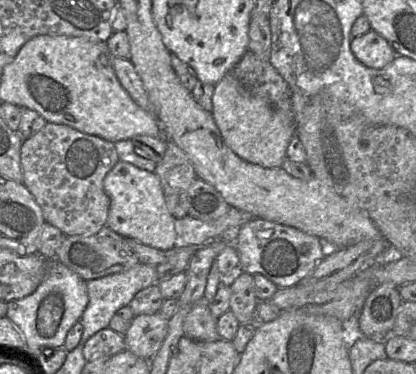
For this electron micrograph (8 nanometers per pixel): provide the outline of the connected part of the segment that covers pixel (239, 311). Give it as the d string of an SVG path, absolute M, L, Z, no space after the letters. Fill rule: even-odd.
M245 272L235 274L230 291L229 310L233 312L240 325L252 322L255 319L255 308L259 301L255 296L253 275Z

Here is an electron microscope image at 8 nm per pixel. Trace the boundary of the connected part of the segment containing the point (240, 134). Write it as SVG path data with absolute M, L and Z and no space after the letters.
M232 72L227 73L216 85L214 89L214 94L212 97L212 104L213 104L213 109L211 111L211 114L214 118L214 121L221 133L222 139L225 142L225 144L241 159L244 161L247 161L249 163L264 167L264 168L279 168L281 167L284 159L286 158L286 150L289 145L290 140L292 137L295 135L295 122L294 122L294 117L293 117L293 111L292 111L292 116L290 119L290 115L288 112L275 112L275 109L273 106L270 104L270 102L262 96L259 95L254 95L247 91L236 79L236 77L232 74Z

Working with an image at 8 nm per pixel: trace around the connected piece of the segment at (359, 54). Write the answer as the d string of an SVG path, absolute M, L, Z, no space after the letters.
M371 29L361 36L352 37L350 48L360 63L373 69L384 68L396 56L387 40Z

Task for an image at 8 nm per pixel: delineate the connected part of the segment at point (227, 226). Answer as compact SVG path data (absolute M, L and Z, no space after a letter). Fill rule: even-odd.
M231 208L222 217L211 220L201 221L186 215L175 220L175 231L178 243L190 247L201 247L206 243L236 234L239 228L254 218L251 214Z

